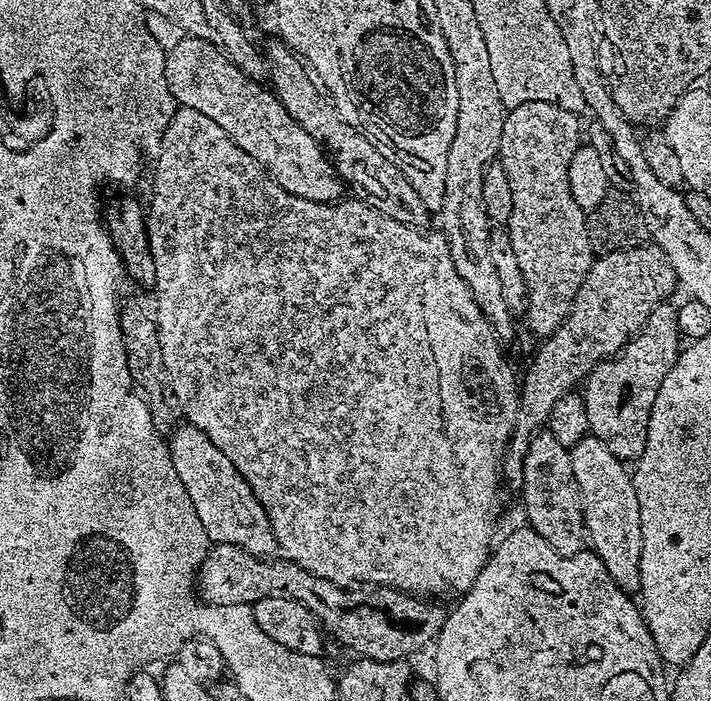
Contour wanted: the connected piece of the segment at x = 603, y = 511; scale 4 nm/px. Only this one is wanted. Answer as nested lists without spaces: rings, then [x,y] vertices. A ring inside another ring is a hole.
[[[591,434],[584,436],[572,449],[574,478],[582,498],[584,531],[590,541],[591,551],[602,558],[602,566],[614,578],[623,592],[640,591],[640,559],[642,558],[642,526],[638,514],[638,494],[634,494],[632,472],[625,461],[614,458],[606,446]]]

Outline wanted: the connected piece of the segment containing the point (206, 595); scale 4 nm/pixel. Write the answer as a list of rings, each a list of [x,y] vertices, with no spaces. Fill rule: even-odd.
[[[212,544],[209,547],[208,556],[200,565],[198,582],[198,596],[205,604],[246,604],[251,606],[258,603],[262,598],[270,598],[271,596],[294,598],[294,602],[305,604],[327,631],[328,628],[332,631],[338,643],[353,648],[357,652],[355,654],[357,657],[380,662],[412,658],[415,652],[422,651],[427,644],[429,647],[435,641],[436,634],[442,630],[446,615],[446,608],[436,604],[440,602],[429,602],[424,598],[413,598],[411,595],[404,594],[399,597],[401,600],[396,600],[392,604],[393,614],[400,616],[400,620],[395,620],[386,609],[379,608],[376,604],[368,605],[356,600],[355,591],[345,590],[326,578],[318,578],[287,558],[271,560],[262,556],[255,556],[238,546],[230,546],[229,544]]]

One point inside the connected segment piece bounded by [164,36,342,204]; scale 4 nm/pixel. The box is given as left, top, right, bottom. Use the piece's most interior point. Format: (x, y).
(199, 77)

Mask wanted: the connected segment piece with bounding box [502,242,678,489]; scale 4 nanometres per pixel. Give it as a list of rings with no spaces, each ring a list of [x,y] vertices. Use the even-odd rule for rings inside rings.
[[[645,242],[630,250],[614,250],[597,255],[593,259],[590,270],[578,286],[578,294],[568,311],[568,317],[555,333],[543,341],[544,344],[536,352],[532,365],[525,370],[518,384],[520,401],[518,412],[512,426],[512,438],[509,440],[502,457],[502,476],[510,487],[519,489],[524,483],[524,455],[528,444],[532,441],[541,426],[547,425],[550,410],[554,402],[562,398],[562,394],[573,391],[587,376],[589,370],[606,359],[615,357],[616,353],[640,331],[641,326],[650,318],[652,311],[669,299],[672,291],[677,291],[678,281],[674,274],[674,266],[662,254],[657,244]]]

